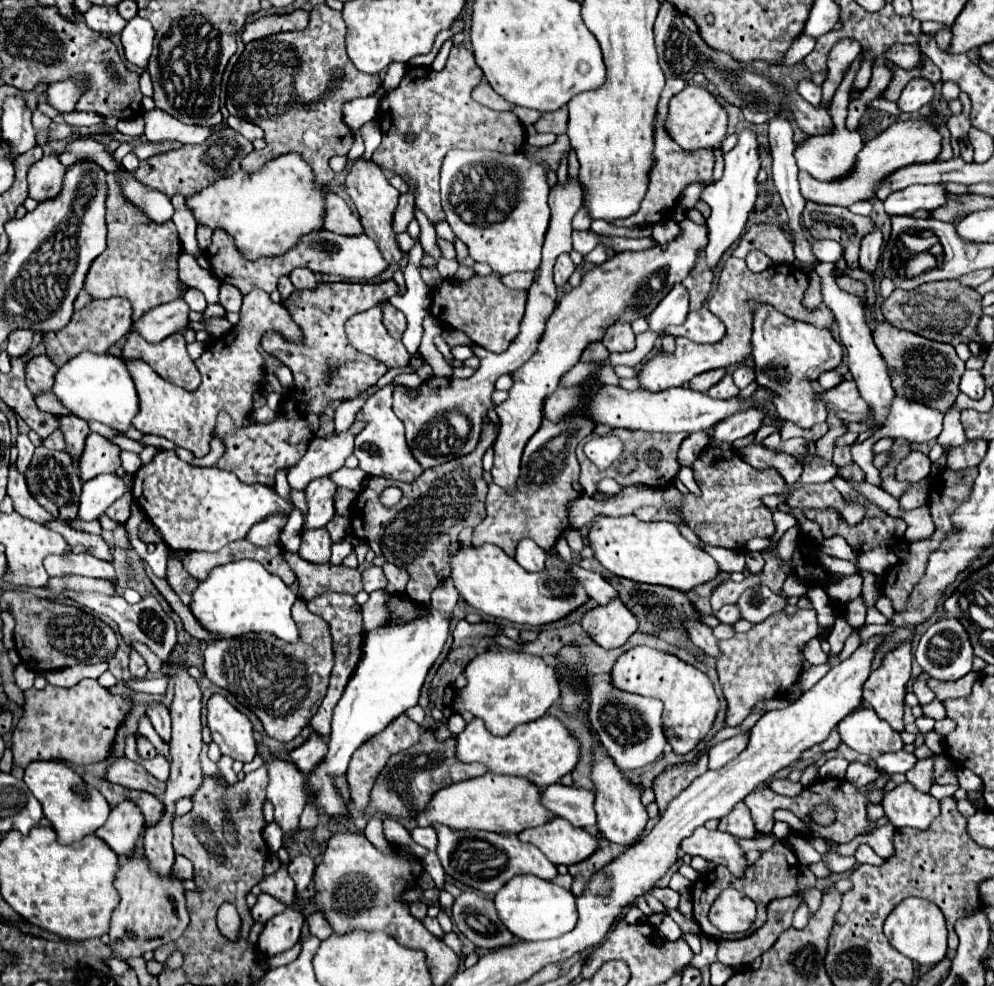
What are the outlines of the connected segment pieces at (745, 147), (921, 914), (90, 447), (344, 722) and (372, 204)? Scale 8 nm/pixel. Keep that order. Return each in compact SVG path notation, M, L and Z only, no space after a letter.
M745 127L739 133L739 141L737 145L725 153L725 171L723 177L719 181L715 181L713 185L709 185L703 193L701 199L707 201L707 205L711 207L711 217L707 219L707 227L709 227L709 249L705 249L705 259L709 269L715 269L719 259L723 257L723 253L741 237L743 227L747 223L749 211L753 209L753 203L757 199L757 173L761 169L761 157L759 157L759 143L757 143L757 135L753 129Z
M909 897L901 901L885 919L883 931L889 943L901 955L909 957L911 961L917 961L919 965L937 965L947 953L947 925L939 907L933 905L931 901L917 897Z
M91 433L81 455L81 479L89 481L101 473L117 473L121 467L121 449L99 433Z
M429 607L429 615L401 627L379 627L375 631L365 633L363 639L363 655L357 663L343 697L339 699L333 721L331 721L331 735L329 735L329 751L327 755L315 765L313 771L305 777L305 791L309 793L307 803L315 805L323 811L329 821L345 827L349 821L349 811L353 807L353 799L345 799L335 785L335 779L347 775L347 765L351 755L375 733L383 731L393 717L405 713L419 701L421 687L425 683L427 671L437 661L445 639L449 633L449 619L439 611Z
M359 157L353 163L353 167L349 169L347 179L345 179L345 191L347 191L347 195L353 199L353 203L357 207L357 213L359 213L359 219L361 219L365 235L379 245L379 251L381 251L385 261L397 263L403 253L401 253L401 249L399 249L399 245L395 241L395 233L391 229L391 221L393 221L393 211L397 207L399 191L387 181L387 177L383 175L383 171L381 171L381 167L377 163L373 163L371 159L367 161L363 157Z

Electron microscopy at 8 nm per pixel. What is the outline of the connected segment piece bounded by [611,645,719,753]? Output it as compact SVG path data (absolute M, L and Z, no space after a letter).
M645 645L625 651L613 665L611 685L625 693L655 697L663 701L663 733L675 753L689 753L709 733L719 711L719 699L709 677L693 665L687 665L671 653L663 653Z

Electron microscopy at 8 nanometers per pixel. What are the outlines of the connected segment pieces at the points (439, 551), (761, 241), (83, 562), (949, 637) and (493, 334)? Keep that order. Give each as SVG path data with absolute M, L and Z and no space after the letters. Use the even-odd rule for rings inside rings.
M485 417L483 419L483 431L477 447L457 457L449 463L425 469L415 481L401 483L391 481L385 477L369 477L367 487L359 493L359 501L355 501L353 507L353 521L351 531L357 539L375 541L379 543L385 561L393 563L395 567L401 567L409 573L409 583L405 587L407 595L411 595L413 601L419 601L423 605L429 605L431 591L449 577L449 551L457 549L457 535L463 527L479 525L485 517L485 495L487 495L487 483L481 479L481 457L487 447L497 437L497 425ZM395 485L403 489L403 499L399 505L395 505L391 511L385 509L379 503L379 495L383 487Z
M753 225L741 237L737 249L733 251L733 257L745 259L747 253L753 251L753 249L763 251L767 257L773 259L773 263L787 263L787 265L795 263L793 243L783 235L783 231L779 227Z
M61 553L61 555L49 555L45 561L45 571L49 575L85 575L85 577L97 577L97 579L115 579L115 569L109 561L97 559L91 553Z
M945 617L939 619L937 623L933 623L919 639L917 649L915 649L915 659L921 665L921 669L937 681L957 681L961 677L965 677L971 671L971 663L973 663L973 647L969 643L967 631L963 629L963 625L953 619L953 617Z
M495 273L489 277L475 275L469 281L445 279L439 287L433 289L431 315L445 323L445 327L463 331L479 347L485 347L493 353L501 353L509 347L509 343L519 331L519 323L525 313L525 299L527 291L507 289Z

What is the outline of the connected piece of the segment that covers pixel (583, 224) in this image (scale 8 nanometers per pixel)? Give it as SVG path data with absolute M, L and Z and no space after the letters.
M583 205L577 215L573 217L572 228L573 230L583 231L588 230L591 226L591 217L589 217L589 209Z

